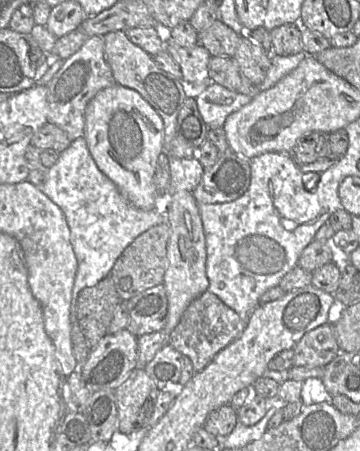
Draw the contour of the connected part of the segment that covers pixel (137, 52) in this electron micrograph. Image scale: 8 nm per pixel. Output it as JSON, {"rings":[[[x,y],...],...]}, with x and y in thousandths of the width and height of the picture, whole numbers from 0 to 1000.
{"rings":[[[342,69],[300,73],[283,80],[292,131],[308,151],[319,182],[375,200],[444,257],[456,277],[456,322],[467,322],[489,295],[494,253],[517,222],[506,175],[442,153],[425,129],[397,109],[369,98]]]}

